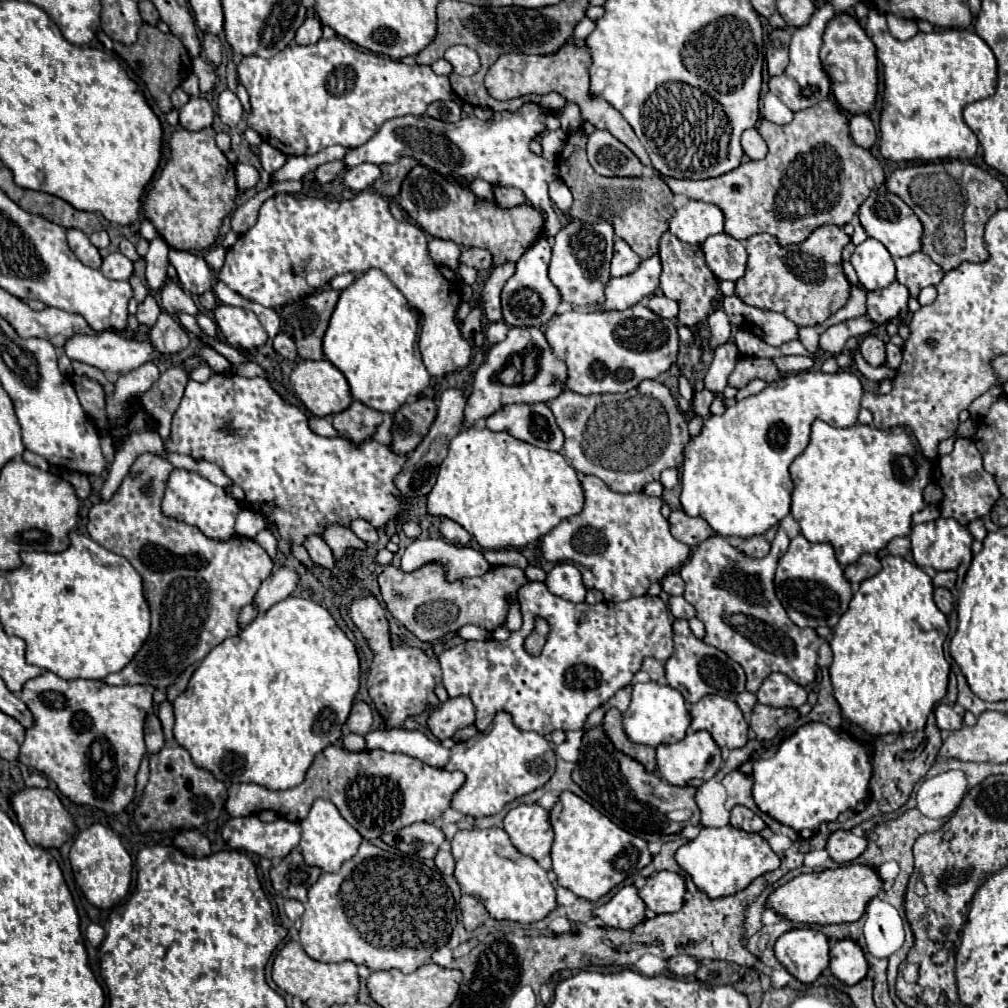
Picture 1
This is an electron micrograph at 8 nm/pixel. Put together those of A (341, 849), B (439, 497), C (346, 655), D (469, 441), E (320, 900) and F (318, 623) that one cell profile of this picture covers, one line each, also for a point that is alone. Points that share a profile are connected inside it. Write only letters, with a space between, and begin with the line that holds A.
A
B D
C F
E

